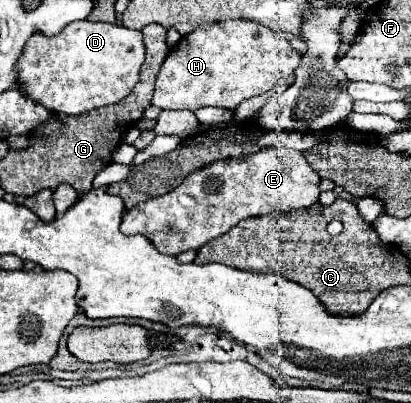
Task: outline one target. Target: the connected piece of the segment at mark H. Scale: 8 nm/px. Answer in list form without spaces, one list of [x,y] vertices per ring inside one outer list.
[[[227,20],[227,22],[213,22],[199,30],[193,30],[191,34],[183,36],[177,46],[169,50],[169,56],[165,58],[157,82],[155,82],[155,94],[151,104],[159,106],[161,110],[199,110],[203,106],[219,106],[235,110],[243,100],[249,100],[253,96],[261,96],[275,88],[281,78],[287,80],[295,68],[301,62],[301,54],[291,46],[289,38],[285,38],[283,32],[275,32],[267,26],[261,26],[251,20]]]

